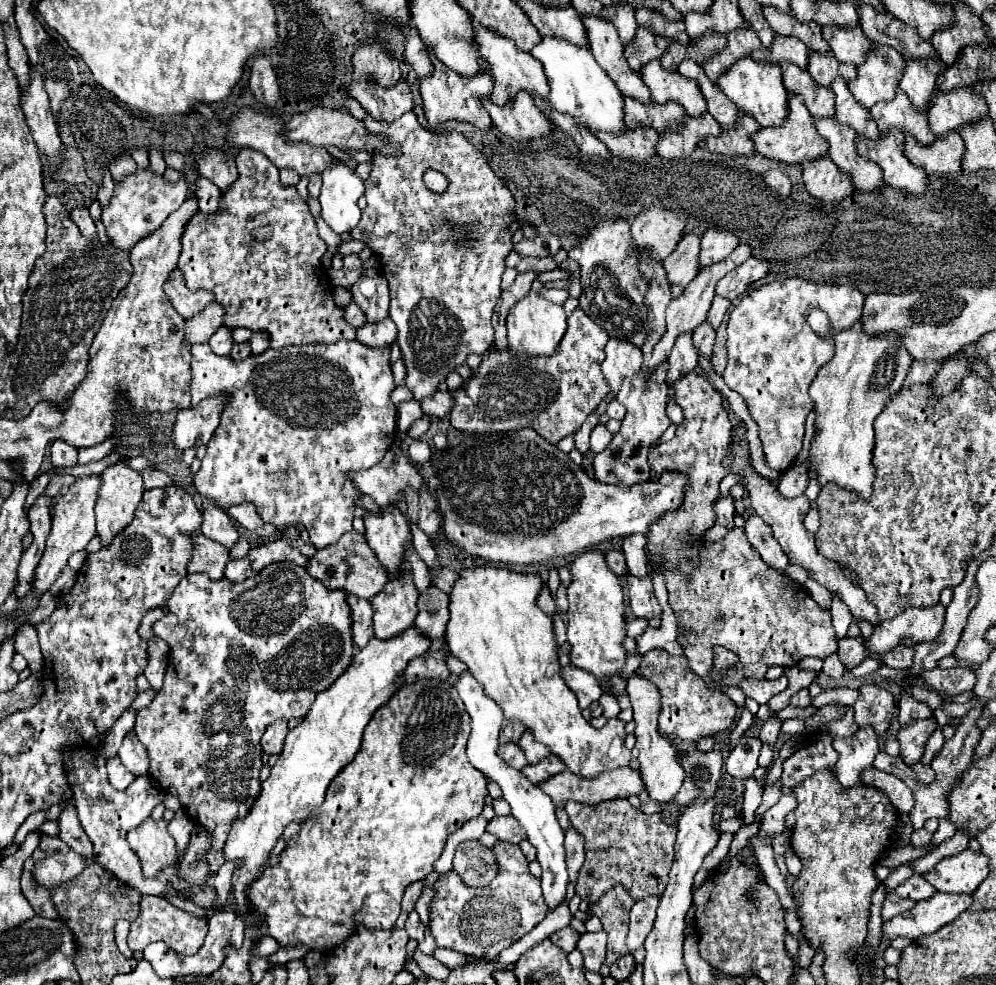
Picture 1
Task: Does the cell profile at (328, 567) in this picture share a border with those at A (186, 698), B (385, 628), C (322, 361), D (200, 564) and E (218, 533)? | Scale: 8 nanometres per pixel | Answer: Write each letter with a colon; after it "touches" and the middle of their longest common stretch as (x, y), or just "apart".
A: touches (323, 583)
B: touches (380, 590)
C: touches (335, 541)
D: apart
E: apart

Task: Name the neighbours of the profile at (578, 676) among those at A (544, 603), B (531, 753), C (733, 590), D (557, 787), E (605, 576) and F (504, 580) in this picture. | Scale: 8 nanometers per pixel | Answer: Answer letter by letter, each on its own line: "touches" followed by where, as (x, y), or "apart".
A: apart
B: apart
C: apart
D: apart
E: touches (585, 670)
F: touches (570, 689)

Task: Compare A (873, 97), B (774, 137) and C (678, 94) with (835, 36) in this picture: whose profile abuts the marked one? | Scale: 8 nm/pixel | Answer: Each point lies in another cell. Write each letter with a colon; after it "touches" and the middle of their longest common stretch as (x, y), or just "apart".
A: touches (866, 56)
B: apart
C: apart

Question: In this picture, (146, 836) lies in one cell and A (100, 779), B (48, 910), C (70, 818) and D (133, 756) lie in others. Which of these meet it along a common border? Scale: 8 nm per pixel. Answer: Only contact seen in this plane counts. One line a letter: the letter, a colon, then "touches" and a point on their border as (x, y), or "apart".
A: touches (137, 855)
B: apart
C: apart
D: apart

